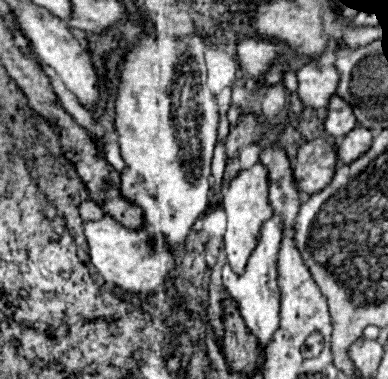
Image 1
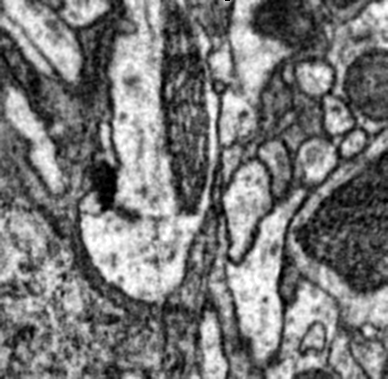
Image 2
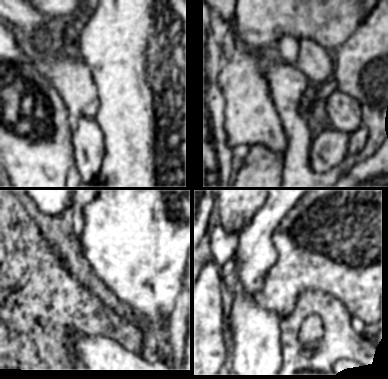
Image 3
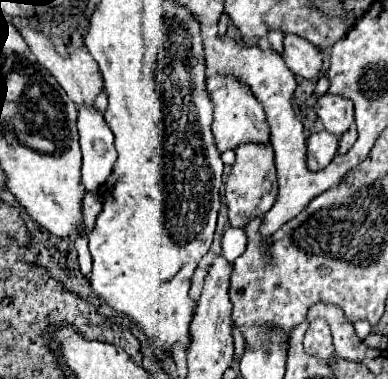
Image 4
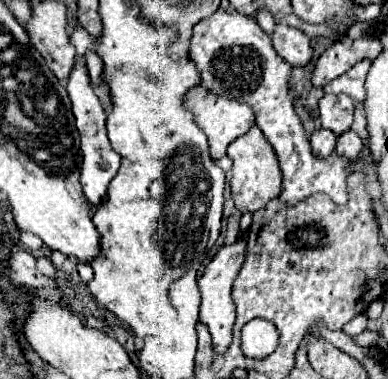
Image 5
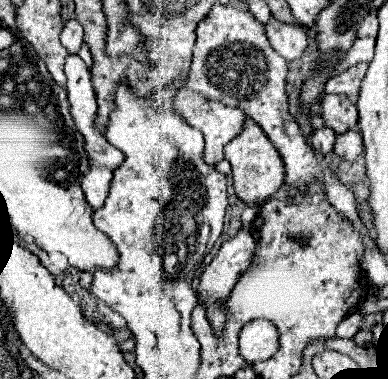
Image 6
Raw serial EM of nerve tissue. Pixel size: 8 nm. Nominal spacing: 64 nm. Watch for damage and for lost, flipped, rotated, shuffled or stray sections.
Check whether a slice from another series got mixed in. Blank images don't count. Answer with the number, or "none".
none

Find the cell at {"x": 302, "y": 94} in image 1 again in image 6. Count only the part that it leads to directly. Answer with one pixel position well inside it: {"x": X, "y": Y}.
{"x": 290, "y": 42}

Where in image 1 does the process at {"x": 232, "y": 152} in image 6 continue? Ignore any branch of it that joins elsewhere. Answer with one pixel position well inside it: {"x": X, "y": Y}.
{"x": 247, "y": 206}

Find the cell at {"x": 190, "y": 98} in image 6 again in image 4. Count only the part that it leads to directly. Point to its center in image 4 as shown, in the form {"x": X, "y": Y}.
{"x": 239, "y": 118}

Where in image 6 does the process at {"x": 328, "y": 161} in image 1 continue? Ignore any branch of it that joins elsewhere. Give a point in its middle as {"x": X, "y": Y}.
{"x": 323, "y": 140}

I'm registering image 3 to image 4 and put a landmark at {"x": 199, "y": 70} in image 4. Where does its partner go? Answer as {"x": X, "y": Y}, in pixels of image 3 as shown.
{"x": 208, "y": 67}

